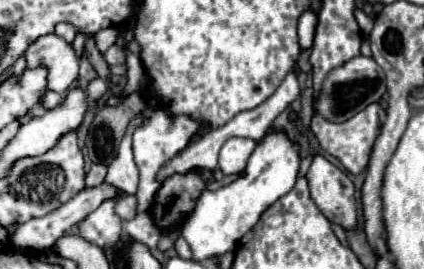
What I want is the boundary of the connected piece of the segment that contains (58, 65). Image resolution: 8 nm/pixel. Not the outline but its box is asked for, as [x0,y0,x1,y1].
[26,33,78,93]

